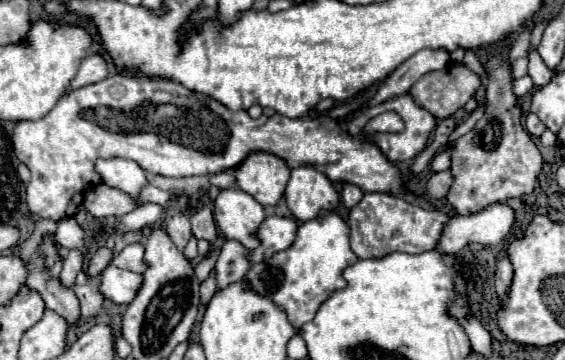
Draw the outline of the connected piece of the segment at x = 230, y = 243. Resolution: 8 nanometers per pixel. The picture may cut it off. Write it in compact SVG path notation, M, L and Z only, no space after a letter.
M226 240L214 266L216 290L220 292L230 284L242 280L248 268L250 268L250 262L246 260L246 248L236 240Z

